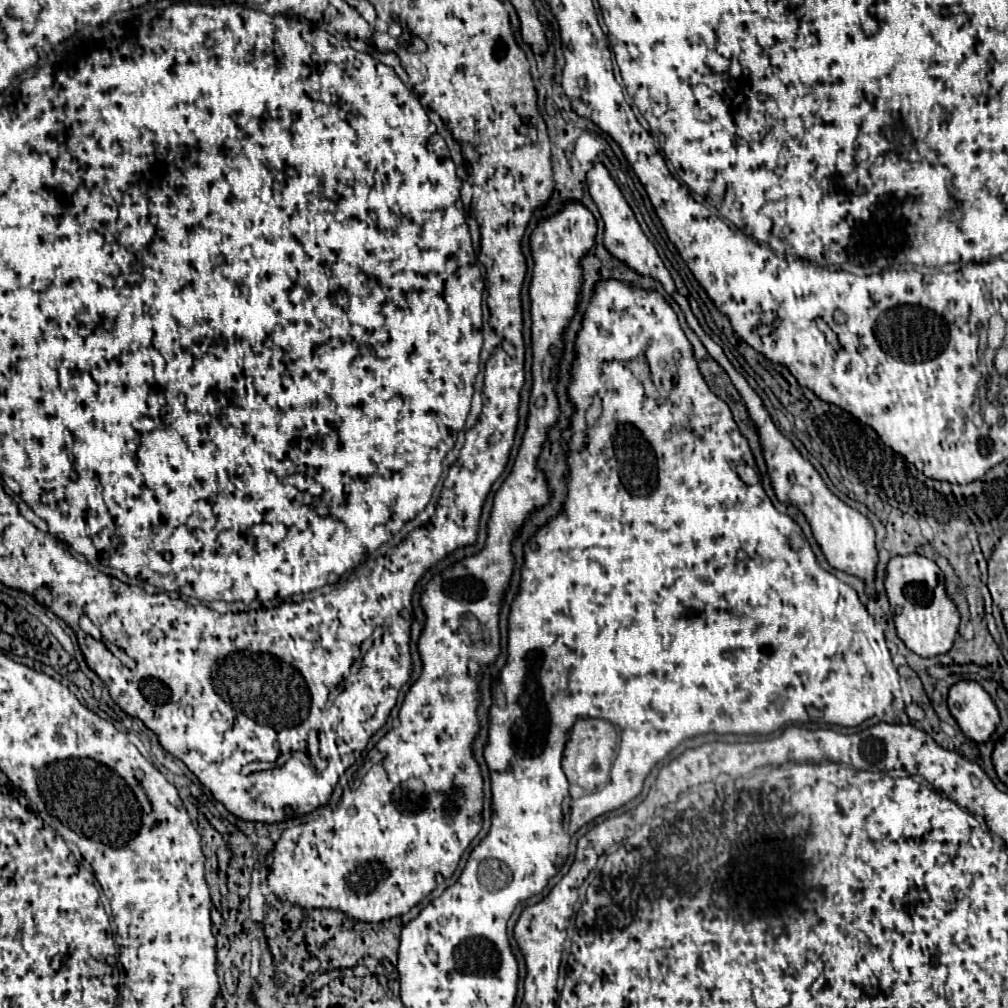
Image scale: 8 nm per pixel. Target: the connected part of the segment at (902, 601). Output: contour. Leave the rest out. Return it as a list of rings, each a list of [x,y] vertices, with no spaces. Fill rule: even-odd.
[[[916,553],[906,557],[892,557],[888,563],[888,575],[884,585],[890,599],[890,609],[894,613],[896,631],[904,645],[920,657],[936,657],[948,653],[958,633],[960,613],[946,593],[940,567],[934,561]]]

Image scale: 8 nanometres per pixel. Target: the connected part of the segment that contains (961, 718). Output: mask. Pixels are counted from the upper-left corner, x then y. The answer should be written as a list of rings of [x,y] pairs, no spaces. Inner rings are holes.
[[[958,681],[950,687],[948,709],[962,733],[974,743],[986,743],[1000,725],[998,709],[976,681]]]

